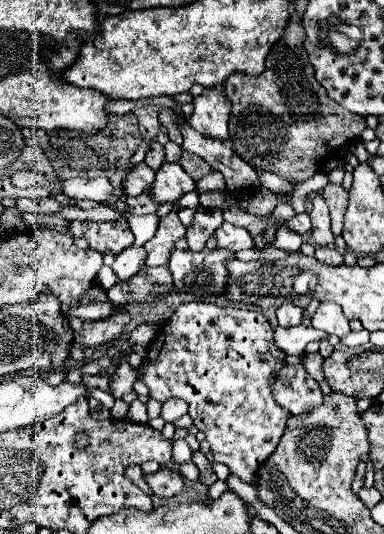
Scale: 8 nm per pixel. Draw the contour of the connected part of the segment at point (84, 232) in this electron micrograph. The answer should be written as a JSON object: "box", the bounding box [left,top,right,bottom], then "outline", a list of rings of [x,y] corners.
{"box":[66,216,134,256],"outline":[[[120,216],[114,222],[70,222],[66,230],[72,238],[84,238],[88,246],[96,252],[112,252],[118,256],[124,248],[132,246],[134,234],[128,226],[128,220]]]}

